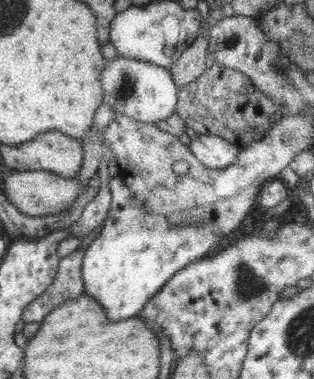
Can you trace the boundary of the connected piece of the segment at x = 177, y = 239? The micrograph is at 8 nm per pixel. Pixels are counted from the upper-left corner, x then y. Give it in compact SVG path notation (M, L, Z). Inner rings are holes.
M118 175L109 178L108 187L111 193L109 214L99 236L85 249L82 270L85 295L102 303L110 321L122 321L139 316L144 305L179 269L200 257L211 256L210 251L220 247L224 235L217 235L209 221L204 221L204 225L199 221L196 227L170 227L164 216L147 213Z

